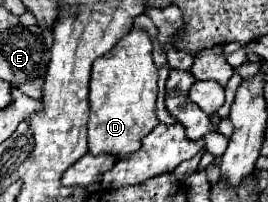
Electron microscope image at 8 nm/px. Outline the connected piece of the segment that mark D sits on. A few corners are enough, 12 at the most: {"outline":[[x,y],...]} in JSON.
{"outline":[[151,38],[97,58],[89,154],[117,160],[159,124]]}

